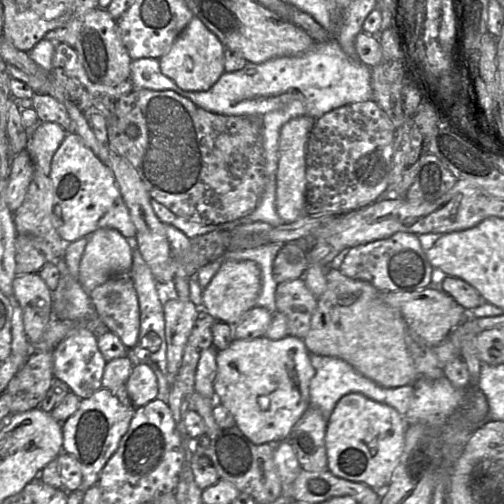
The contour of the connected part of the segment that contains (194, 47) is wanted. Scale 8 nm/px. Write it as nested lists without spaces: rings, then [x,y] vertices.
[[[193,17],[160,60],[161,72],[186,91],[206,91],[224,73],[225,47],[197,17]]]

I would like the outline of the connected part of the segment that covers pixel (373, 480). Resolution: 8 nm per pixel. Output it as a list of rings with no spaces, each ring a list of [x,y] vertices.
[[[359,393],[343,396],[327,422],[327,468],[340,478],[364,483],[376,491],[384,491],[404,451],[408,425],[405,416],[387,404]]]

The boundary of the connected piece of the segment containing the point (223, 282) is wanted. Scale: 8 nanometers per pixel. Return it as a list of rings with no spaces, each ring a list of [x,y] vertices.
[[[226,261],[203,290],[203,308],[217,321],[234,326],[245,312],[255,307],[260,289],[261,271],[254,261]]]

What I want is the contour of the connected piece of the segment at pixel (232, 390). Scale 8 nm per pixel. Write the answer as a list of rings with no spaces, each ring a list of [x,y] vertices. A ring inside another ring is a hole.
[[[286,336],[280,340],[259,337],[253,340],[235,338],[225,350],[217,352],[214,393],[216,403],[226,407],[235,418],[235,425],[255,444],[275,445],[287,440],[293,426],[310,406],[310,382],[315,369],[303,339]]]

